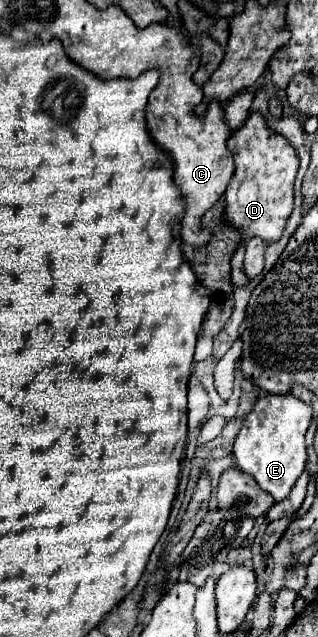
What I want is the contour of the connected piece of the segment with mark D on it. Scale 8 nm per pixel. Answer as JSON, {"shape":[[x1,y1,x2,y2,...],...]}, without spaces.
{"shape":[[253,112,245,126,235,130,229,138,229,150,235,154,235,174,225,192,229,224,239,228,247,238,259,236,265,242,279,240,287,218,293,212,295,178,299,170,299,156,295,148,281,134,273,132,259,112]]}

